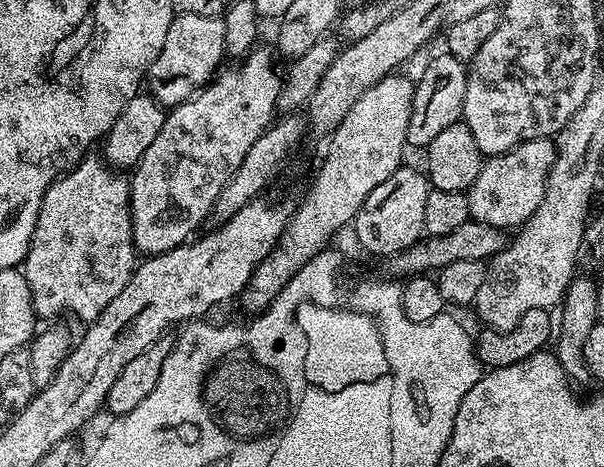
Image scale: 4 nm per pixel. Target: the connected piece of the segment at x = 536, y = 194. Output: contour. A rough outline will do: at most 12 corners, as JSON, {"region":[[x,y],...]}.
{"region":[[557,144],[490,155],[468,189],[469,217],[520,228],[539,209]]}

